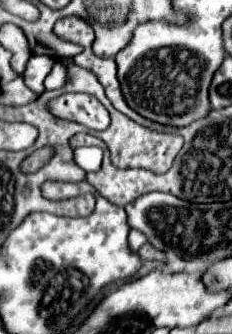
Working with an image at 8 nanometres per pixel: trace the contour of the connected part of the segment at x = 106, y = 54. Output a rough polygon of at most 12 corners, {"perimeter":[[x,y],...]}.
{"perimeter":[[130,20],[118,28],[92,26],[94,54],[114,58],[132,40]]}

